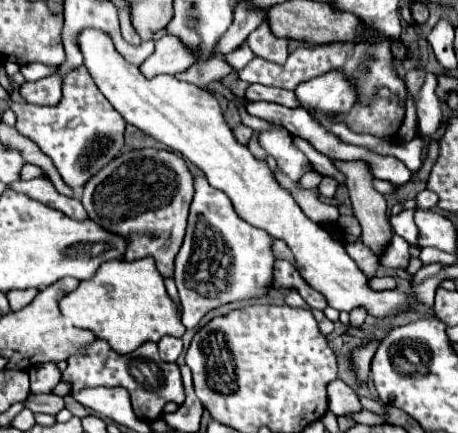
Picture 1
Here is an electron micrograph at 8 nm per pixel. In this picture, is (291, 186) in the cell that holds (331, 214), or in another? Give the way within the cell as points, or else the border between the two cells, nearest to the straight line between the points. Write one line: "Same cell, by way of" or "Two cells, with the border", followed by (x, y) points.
Same cell, by way of (311, 203)

